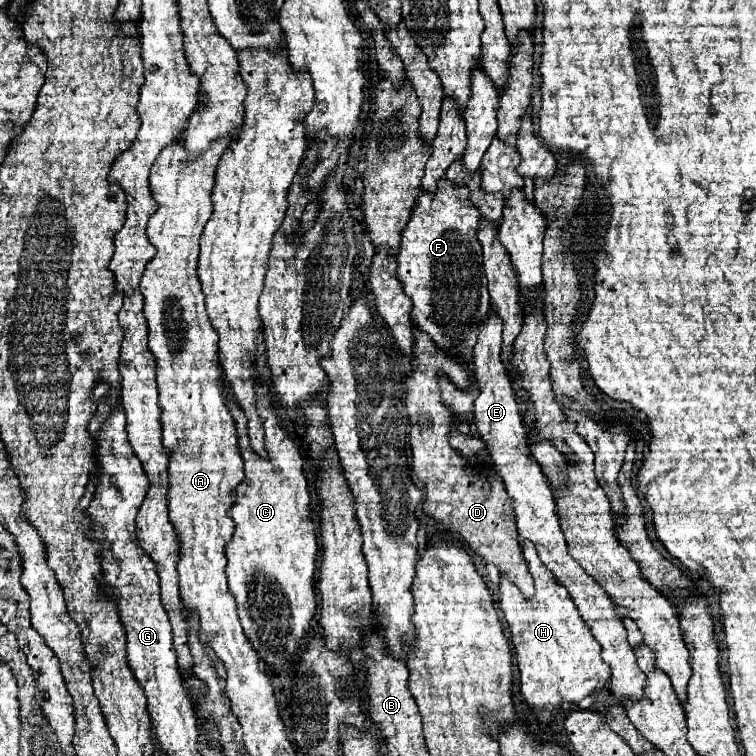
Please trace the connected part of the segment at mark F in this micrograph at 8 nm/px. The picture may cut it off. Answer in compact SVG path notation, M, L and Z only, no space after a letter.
M443 179L439 181L435 195L419 195L411 219L403 231L397 261L397 279L403 283L405 293L413 301L413 325L427 333L443 353L463 363L469 371L467 389L459 389L449 377L439 375L443 405L459 417L459 425L473 425L473 415L467 411L473 409L473 401L477 397L475 393L479 393L473 377L473 345L491 309L487 277L481 261L481 245L477 239L479 223L479 209L475 209L475 205L467 199L467 189Z

